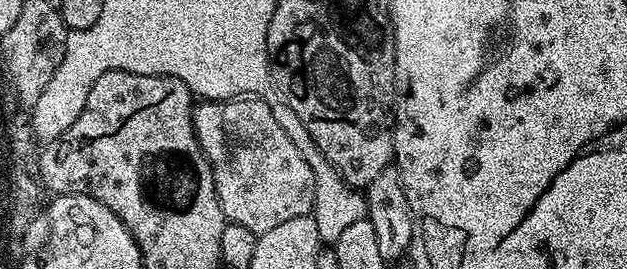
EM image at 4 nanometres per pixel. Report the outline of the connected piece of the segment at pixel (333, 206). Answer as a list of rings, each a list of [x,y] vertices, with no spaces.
[[[273,100],[271,106],[274,111],[274,119],[278,119],[282,131],[286,131],[286,135],[290,135],[294,147],[298,147],[298,151],[304,156],[306,163],[310,163],[310,167],[314,171],[316,198],[312,204],[311,216],[315,217],[318,223],[318,235],[321,242],[335,243],[338,235],[342,235],[342,231],[346,231],[346,227],[350,227],[350,223],[365,220],[368,211],[365,194],[361,190],[347,185],[340,172],[320,154],[318,147],[310,139],[306,127],[302,127],[302,119],[298,119],[298,115],[294,115],[294,111],[290,111],[283,100]]]

